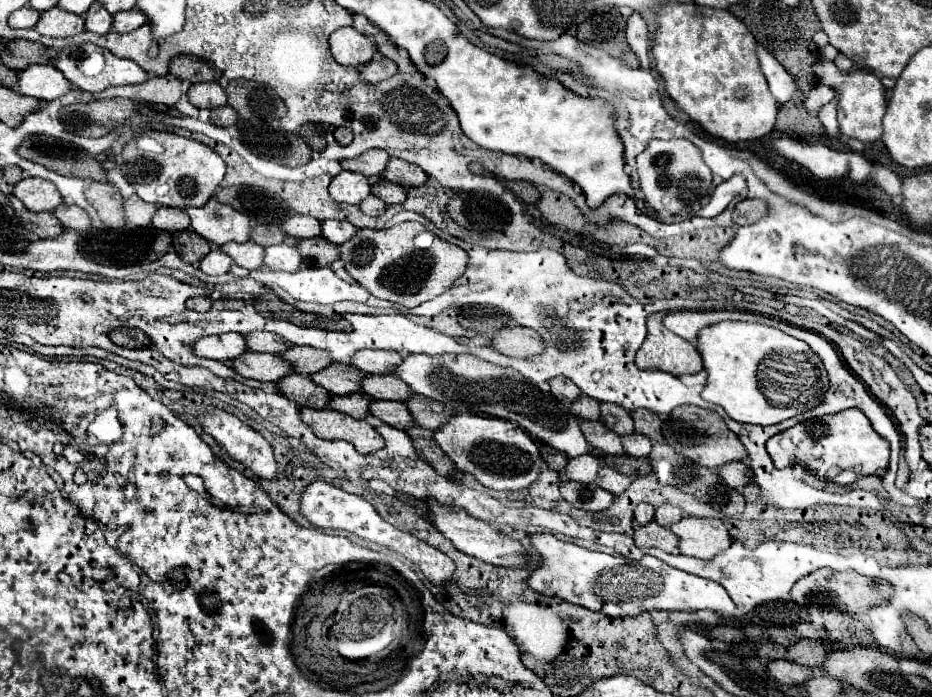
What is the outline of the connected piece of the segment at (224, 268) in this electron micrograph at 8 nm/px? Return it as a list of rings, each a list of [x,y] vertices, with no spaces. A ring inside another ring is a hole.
[[[212,248],[208,256],[204,256],[198,264],[198,268],[204,272],[204,274],[210,274],[210,276],[222,276],[230,270],[232,266],[232,260],[228,256],[224,256],[218,248]]]

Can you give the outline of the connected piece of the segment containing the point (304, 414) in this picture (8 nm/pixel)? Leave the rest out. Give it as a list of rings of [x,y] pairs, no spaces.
[[[302,408],[300,418],[306,426],[312,428],[312,432],[318,438],[324,440],[346,440],[354,444],[354,448],[360,454],[370,454],[382,448],[384,440],[376,434],[376,430],[364,422],[354,420],[350,416],[344,416],[336,410],[314,410],[314,408]]]

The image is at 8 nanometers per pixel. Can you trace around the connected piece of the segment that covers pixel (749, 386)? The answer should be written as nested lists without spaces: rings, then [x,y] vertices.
[[[718,322],[716,326],[708,326],[698,334],[698,352],[704,360],[704,370],[708,372],[708,384],[702,390],[702,398],[722,406],[724,412],[736,422],[760,426],[784,422],[792,416],[814,410],[830,388],[830,380],[822,360],[806,342],[764,324]]]

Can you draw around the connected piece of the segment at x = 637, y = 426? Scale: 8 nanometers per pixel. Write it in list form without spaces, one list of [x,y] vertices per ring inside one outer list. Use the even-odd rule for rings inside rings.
[[[634,410],[630,412],[632,420],[634,420],[634,430],[644,434],[644,436],[650,436],[650,440],[656,440],[656,442],[662,442],[662,434],[660,434],[660,418],[650,414],[648,410]]]

